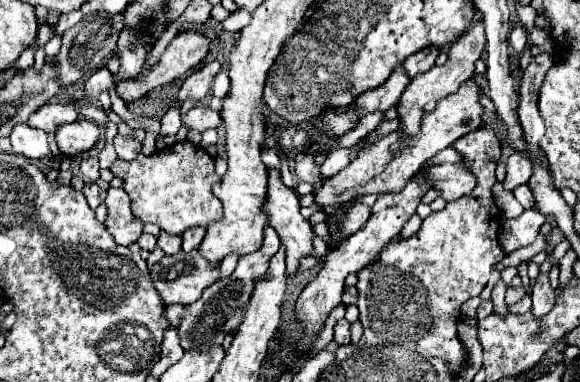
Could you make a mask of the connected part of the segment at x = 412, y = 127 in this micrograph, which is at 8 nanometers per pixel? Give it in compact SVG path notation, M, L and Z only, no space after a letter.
M474 21L472 27L468 27L462 37L458 37L450 51L448 51L448 61L444 65L434 65L430 71L426 73L420 73L412 79L412 83L408 85L408 89L402 93L400 101L398 101L398 115L402 117L402 123L400 123L400 131L404 131L406 135L414 135L414 131L418 131L420 127L420 119L426 111L432 111L434 105L444 99L446 95L458 91L460 83L468 81L472 75L474 75L474 65L476 61L482 57L484 53L484 47L486 47L486 35L484 35L484 29L482 29L482 21Z

